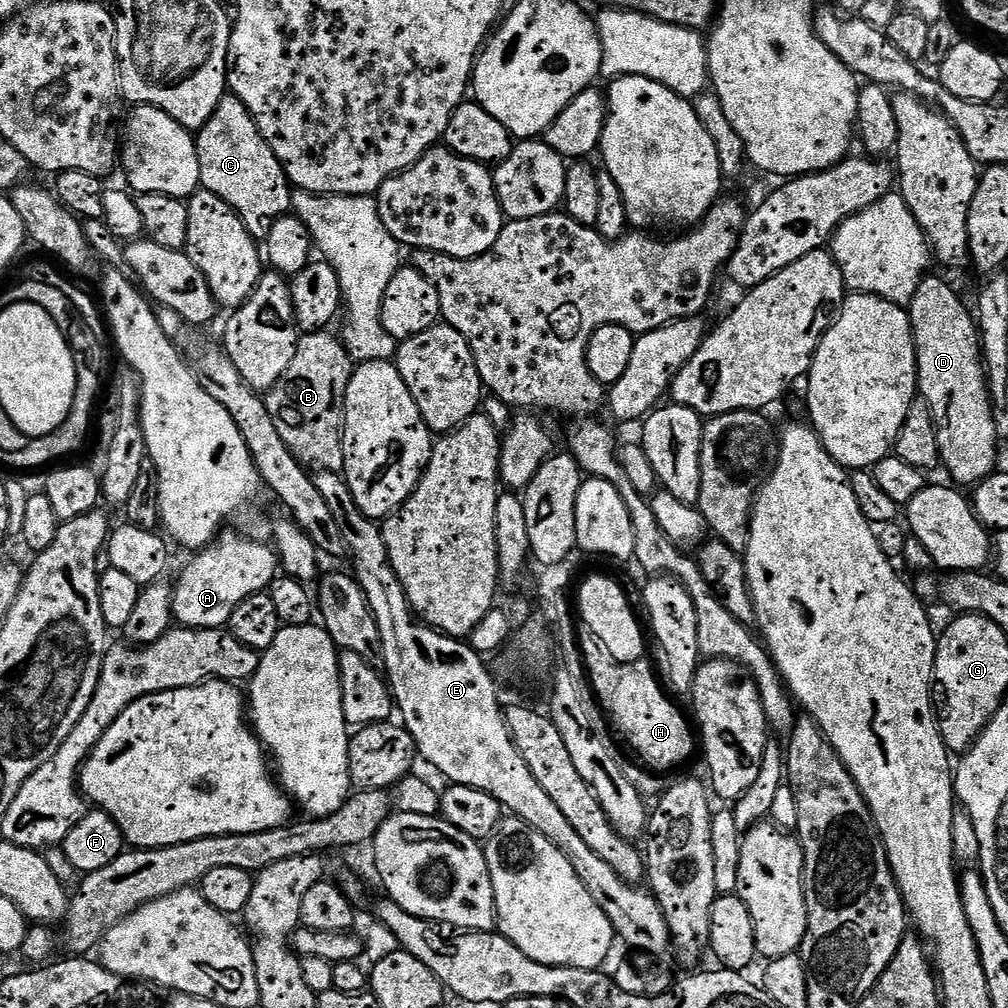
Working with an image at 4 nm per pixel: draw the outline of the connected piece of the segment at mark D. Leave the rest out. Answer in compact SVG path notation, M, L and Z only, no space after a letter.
M933 274L925 275L924 279L921 280L911 305L907 309L907 314L912 320L912 337L914 338L914 346L916 347L916 382L918 392L923 400L928 403L932 411L934 426L938 434L938 454L940 455L940 463L943 471L948 471L949 474L957 480L957 482L955 481L957 485L969 484L969 486L975 486L979 484L981 480L986 479L987 476L991 476L998 468L998 464L996 464L996 420L992 417L994 405L991 396L988 395L988 377L984 370L984 362L980 350L980 330L976 323L975 315L970 311L969 305L967 308L967 306L960 301L959 294L956 293L942 277L932 275Z

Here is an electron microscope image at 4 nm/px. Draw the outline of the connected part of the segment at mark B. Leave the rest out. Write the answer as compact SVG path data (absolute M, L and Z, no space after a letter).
M325 330L301 335L286 374L278 378L266 399L270 418L274 418L282 442L286 442L301 464L321 472L343 473L344 399L354 371L354 361L348 357L341 337L330 333Z

